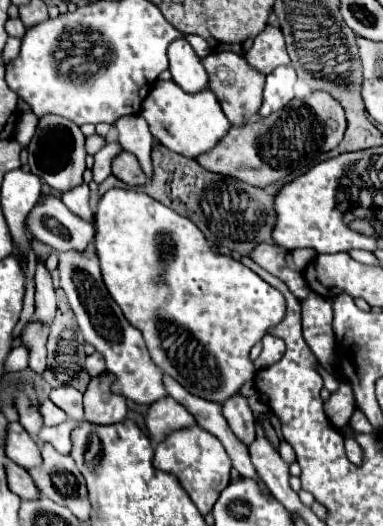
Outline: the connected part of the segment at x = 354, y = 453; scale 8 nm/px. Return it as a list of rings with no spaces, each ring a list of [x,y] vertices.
[[[345,439],[344,446],[347,457],[349,457],[353,463],[361,465],[361,461],[363,461],[363,449],[361,449],[361,445],[359,445],[355,439]]]

